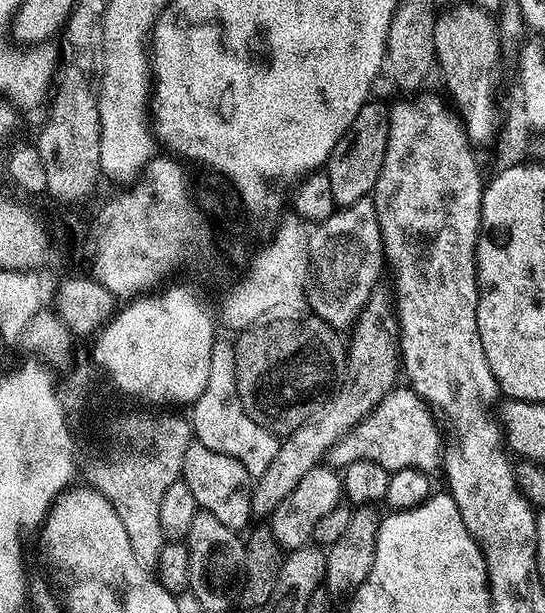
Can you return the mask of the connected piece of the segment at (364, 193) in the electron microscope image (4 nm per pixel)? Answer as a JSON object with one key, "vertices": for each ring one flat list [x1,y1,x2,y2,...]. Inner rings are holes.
{"vertices":[[371,99,362,107,357,118,350,125,341,141,334,146,333,153,327,158,325,170,329,177,333,199,338,208,348,207,357,201,368,198,380,176,384,163,385,145,388,144,388,106]]}

